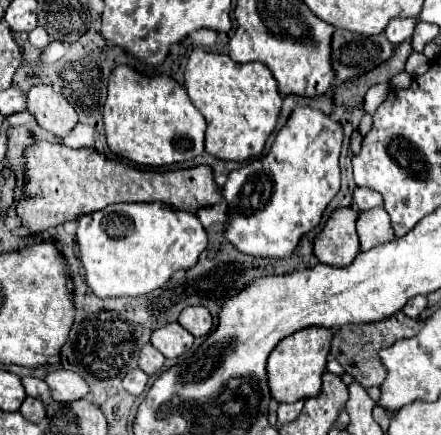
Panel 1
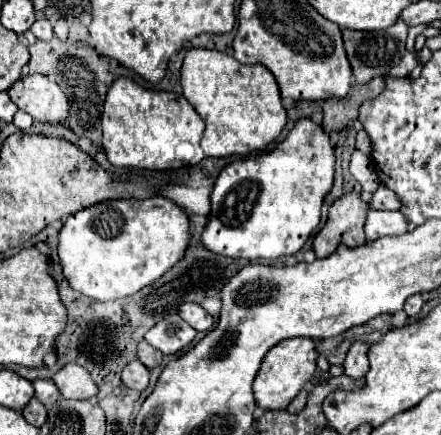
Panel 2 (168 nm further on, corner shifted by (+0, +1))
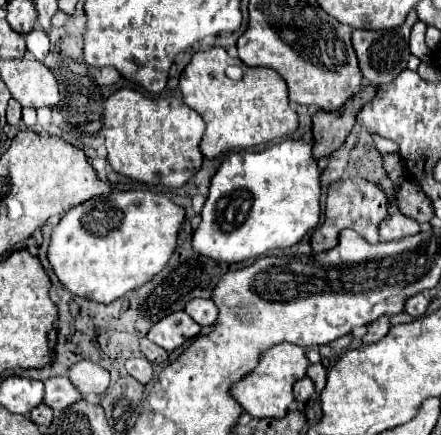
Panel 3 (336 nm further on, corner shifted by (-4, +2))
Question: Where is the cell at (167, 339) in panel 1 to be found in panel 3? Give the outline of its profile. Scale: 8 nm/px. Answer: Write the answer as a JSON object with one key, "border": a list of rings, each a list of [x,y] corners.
{"border":[[[174,312],[150,328],[148,340],[162,346],[166,352],[172,352],[198,334],[200,326],[186,312]]]}

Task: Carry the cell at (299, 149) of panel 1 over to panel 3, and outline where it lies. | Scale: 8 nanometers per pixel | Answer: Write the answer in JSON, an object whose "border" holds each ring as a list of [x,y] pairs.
{"border":[[[284,140],[258,152],[230,152],[212,176],[200,224],[192,232],[192,248],[202,256],[226,264],[240,264],[276,248],[290,248],[318,226],[320,220],[320,168],[312,152],[312,140]]]}

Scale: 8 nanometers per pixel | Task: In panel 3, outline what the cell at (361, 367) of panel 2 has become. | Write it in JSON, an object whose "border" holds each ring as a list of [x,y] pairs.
{"border":[[[380,316],[378,320],[374,320],[370,326],[368,326],[368,330],[366,330],[366,334],[364,334],[364,342],[366,344],[370,344],[370,342],[378,342],[380,338],[384,338],[386,336],[386,332],[388,332],[388,328],[390,328],[390,322],[388,322],[390,318],[388,316]]]}

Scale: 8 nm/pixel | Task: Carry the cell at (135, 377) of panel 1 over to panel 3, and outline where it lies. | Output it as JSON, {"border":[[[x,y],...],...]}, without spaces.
{"border":[[[140,356],[140,358],[130,358],[128,362],[126,362],[126,370],[128,370],[128,374],[130,376],[134,376],[138,382],[142,382],[142,384],[148,384],[150,382],[150,378],[152,378],[152,362],[148,360],[148,358],[144,358],[144,356]]]}

